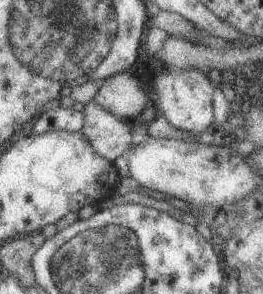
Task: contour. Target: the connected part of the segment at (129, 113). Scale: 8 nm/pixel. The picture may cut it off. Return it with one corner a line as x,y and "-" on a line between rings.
121,71
103,79
92,100
115,118
129,124
146,109
147,96
147,89
142,88
130,71

